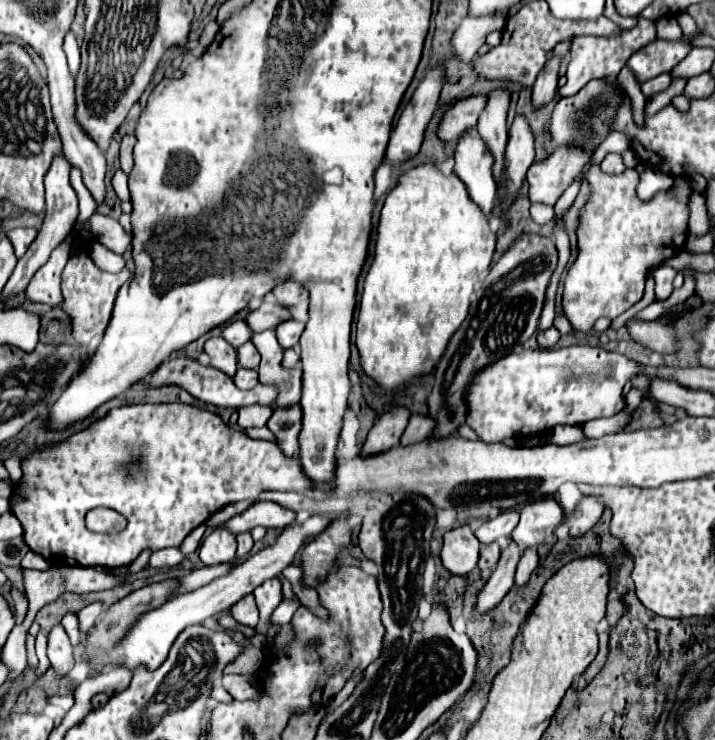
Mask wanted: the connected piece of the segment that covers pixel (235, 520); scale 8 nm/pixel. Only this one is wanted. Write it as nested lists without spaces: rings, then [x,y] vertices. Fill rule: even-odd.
[[[256,501],[254,505],[250,505],[244,513],[232,517],[226,527],[230,527],[232,533],[242,533],[242,531],[250,531],[258,525],[262,527],[272,527],[272,529],[284,529],[290,523],[296,521],[296,513],[274,503],[274,501]]]

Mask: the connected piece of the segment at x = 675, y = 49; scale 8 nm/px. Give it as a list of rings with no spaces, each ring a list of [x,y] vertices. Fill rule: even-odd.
[[[684,35],[678,41],[664,41],[664,39],[654,39],[646,47],[638,49],[628,59],[628,67],[634,71],[638,81],[646,81],[652,77],[658,77],[660,73],[670,73],[692,49],[692,39],[696,35],[688,37]]]

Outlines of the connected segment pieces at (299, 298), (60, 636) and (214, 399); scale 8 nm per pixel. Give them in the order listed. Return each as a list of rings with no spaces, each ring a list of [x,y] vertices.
[[[287,280],[281,283],[272,291],[276,301],[282,305],[282,307],[288,307],[292,311],[292,307],[300,305],[300,303],[308,301],[309,293],[304,287],[296,285],[295,281]]]
[[[54,625],[48,633],[48,659],[58,675],[66,675],[74,665],[72,645],[62,625]]]
[[[174,355],[170,357],[166,363],[162,363],[146,381],[140,381],[138,383],[140,389],[148,391],[148,389],[160,389],[160,387],[170,387],[170,385],[176,385],[180,389],[186,389],[192,397],[204,401],[204,403],[210,403],[210,405],[218,405],[218,407],[230,407],[230,409],[240,409],[240,407],[246,407],[246,405],[274,405],[274,399],[278,397],[278,387],[276,385],[262,385],[258,383],[254,389],[250,391],[240,391],[234,381],[224,375],[222,371],[214,369],[214,367],[206,367],[206,365],[200,365],[196,359],[190,359],[190,357],[184,357],[184,355]]]

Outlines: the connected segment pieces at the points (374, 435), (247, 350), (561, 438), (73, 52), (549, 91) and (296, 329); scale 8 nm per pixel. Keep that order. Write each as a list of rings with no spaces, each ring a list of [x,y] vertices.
[[[392,407],[390,411],[382,413],[380,419],[370,429],[362,453],[374,455],[400,445],[400,437],[408,425],[408,419],[410,419],[410,411],[406,407]]]
[[[244,343],[238,347],[238,365],[248,367],[248,369],[258,369],[260,363],[260,353],[254,349],[254,343]]]
[[[558,425],[552,429],[550,441],[556,445],[570,445],[570,443],[578,443],[584,441],[584,433],[580,427],[570,427],[570,425]]]
[[[68,33],[64,37],[64,51],[66,51],[66,57],[68,57],[68,69],[70,69],[72,75],[76,75],[78,67],[80,67],[80,49],[78,49],[74,33]]]
[[[552,55],[538,73],[532,87],[532,99],[536,107],[542,107],[554,99],[558,89],[558,65],[560,65],[560,57]]]
[[[288,319],[288,321],[282,321],[278,327],[276,327],[276,337],[278,337],[278,343],[288,349],[288,347],[294,347],[300,339],[304,331],[304,323],[300,321],[294,321],[294,319]]]

